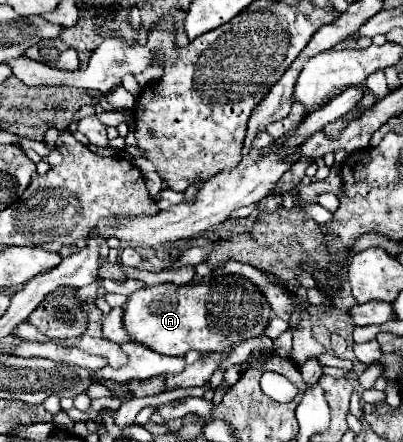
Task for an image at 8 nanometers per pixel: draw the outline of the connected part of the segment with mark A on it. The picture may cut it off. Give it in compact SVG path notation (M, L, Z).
M217 275L217 283L189 283L189 285L175 285L163 283L139 289L129 295L125 305L125 329L131 337L141 341L145 347L171 357L185 357L187 351L199 353L221 353L227 347L263 335L265 327L271 321L271 305L267 303L265 295L259 287L241 275Z

